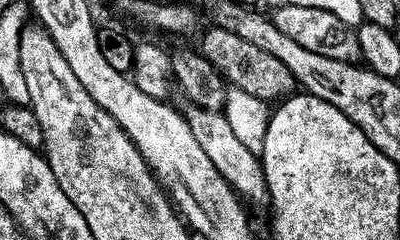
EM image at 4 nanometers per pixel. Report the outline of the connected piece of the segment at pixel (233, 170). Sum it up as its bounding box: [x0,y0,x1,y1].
[181,102,270,204]

